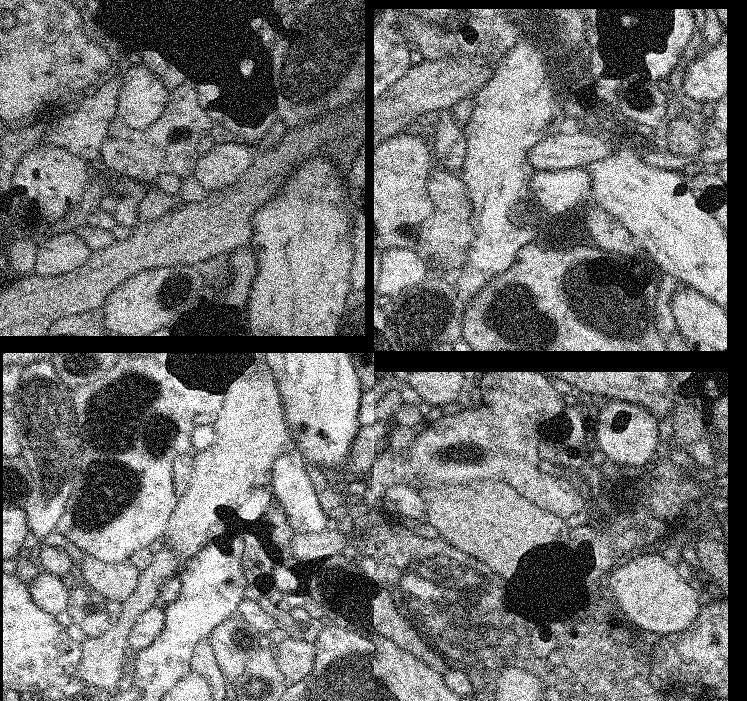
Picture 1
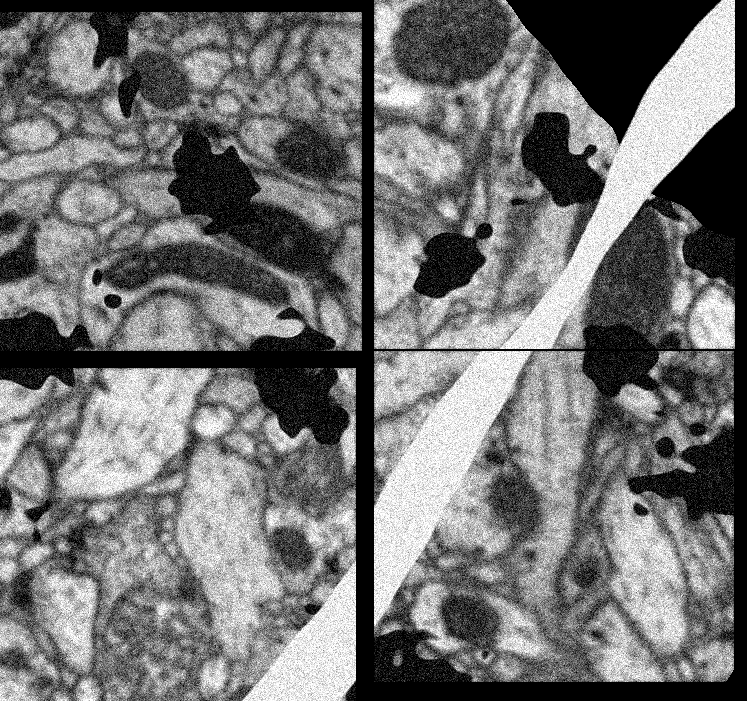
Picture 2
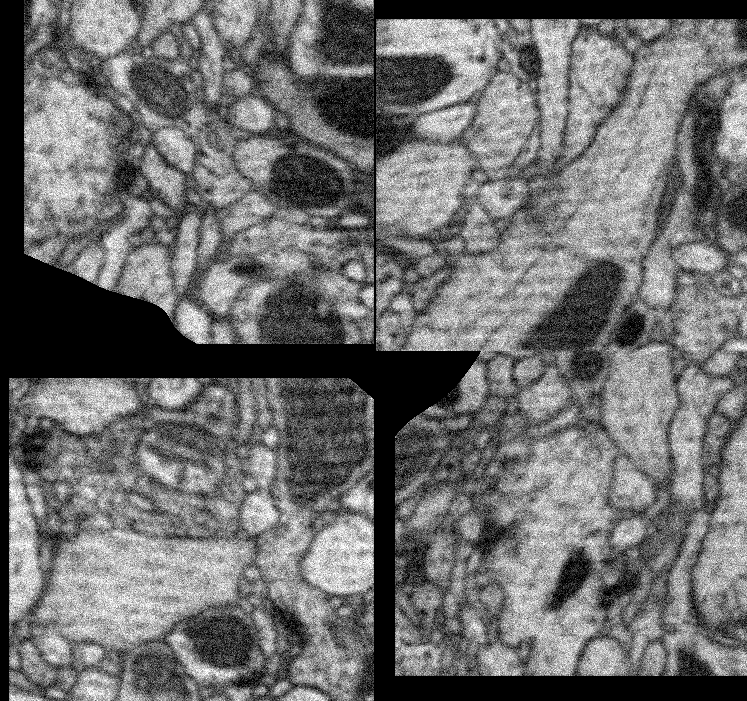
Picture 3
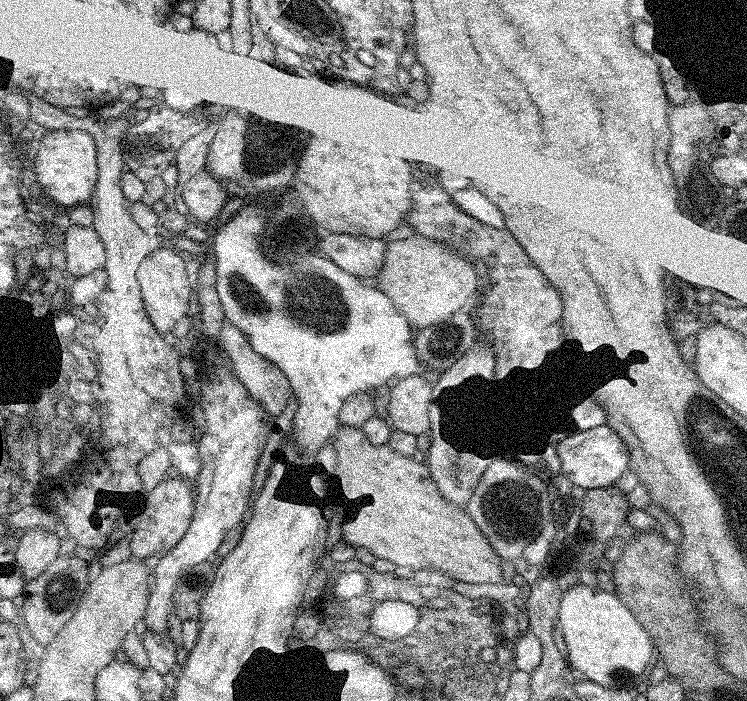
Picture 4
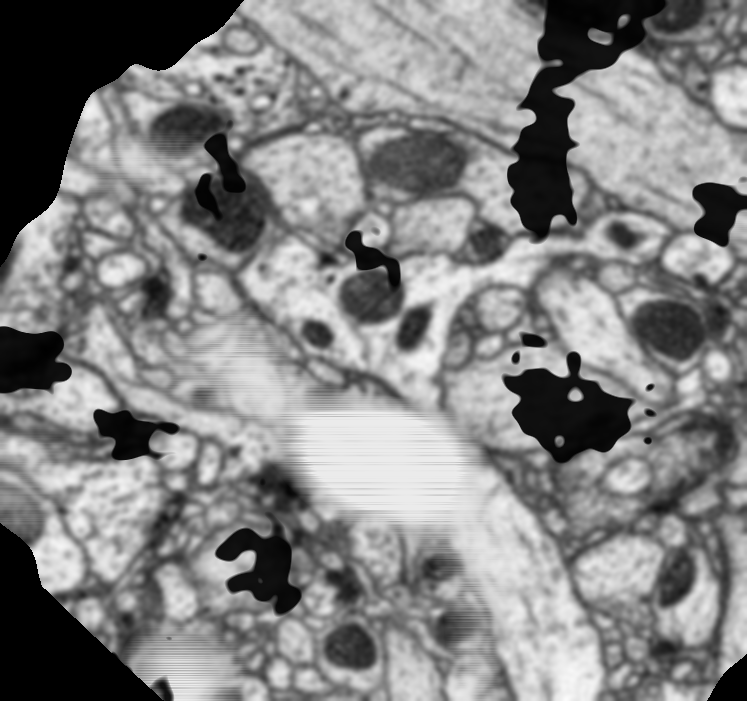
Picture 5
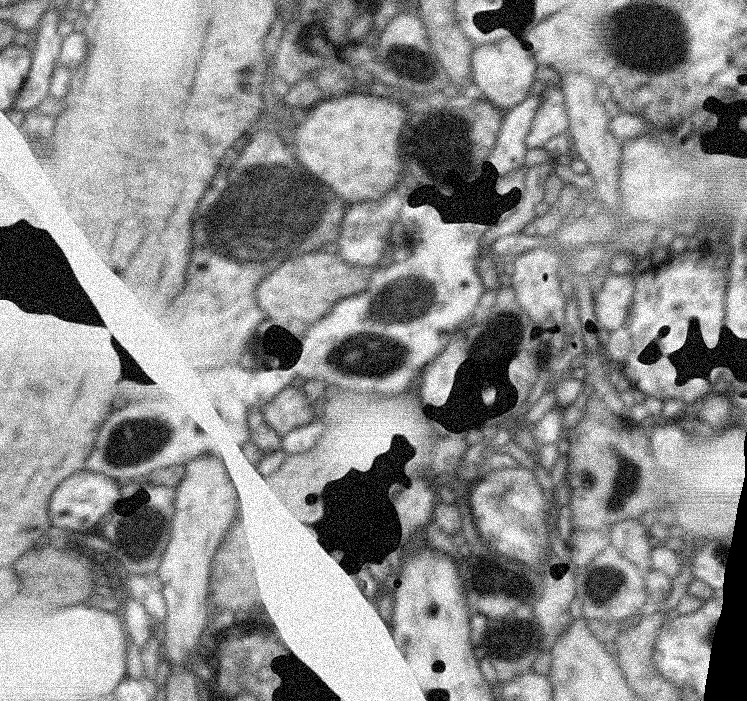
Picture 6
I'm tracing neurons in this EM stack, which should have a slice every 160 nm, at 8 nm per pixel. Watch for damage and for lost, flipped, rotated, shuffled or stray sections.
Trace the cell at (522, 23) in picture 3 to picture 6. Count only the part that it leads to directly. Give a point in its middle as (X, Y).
(286, 412)

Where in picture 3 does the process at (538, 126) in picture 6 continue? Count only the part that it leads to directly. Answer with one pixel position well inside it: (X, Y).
(177, 146)

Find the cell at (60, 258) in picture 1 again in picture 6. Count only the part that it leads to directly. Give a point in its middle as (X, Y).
(612, 302)

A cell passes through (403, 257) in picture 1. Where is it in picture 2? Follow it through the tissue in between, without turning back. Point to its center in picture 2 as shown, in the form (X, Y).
(335, 322)

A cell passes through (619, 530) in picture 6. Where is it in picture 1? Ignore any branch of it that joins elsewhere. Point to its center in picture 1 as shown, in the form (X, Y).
(116, 580)

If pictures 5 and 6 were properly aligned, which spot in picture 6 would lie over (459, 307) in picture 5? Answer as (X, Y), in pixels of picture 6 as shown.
(311, 387)

